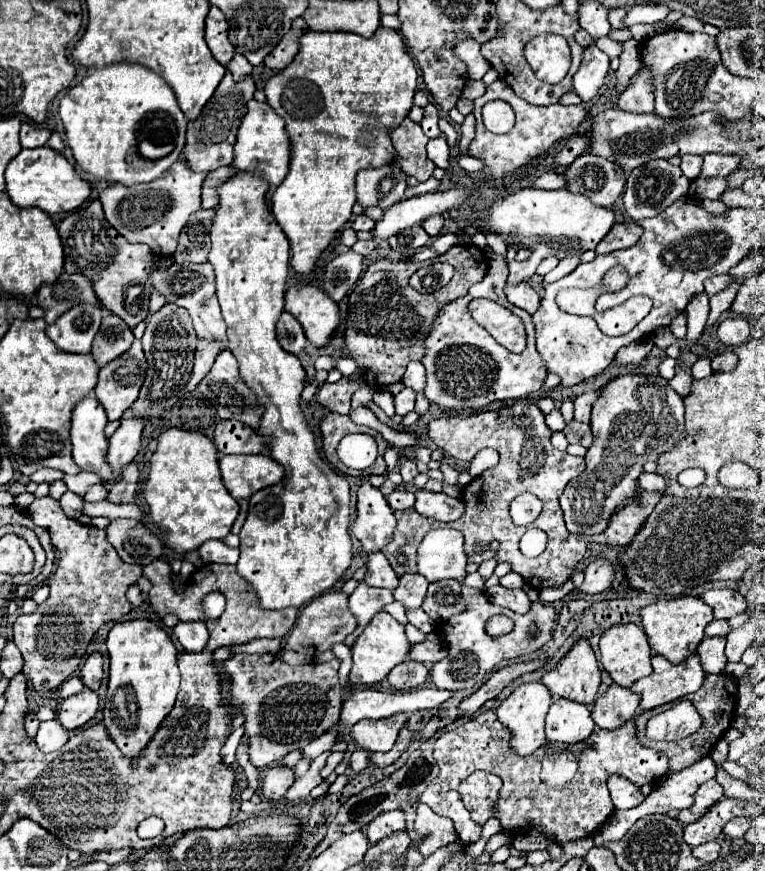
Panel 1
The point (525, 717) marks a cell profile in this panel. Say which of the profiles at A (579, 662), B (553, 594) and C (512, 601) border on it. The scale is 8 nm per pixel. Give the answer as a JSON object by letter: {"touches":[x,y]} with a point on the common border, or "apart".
{"A":{"touches":[546,688]},"B":"apart","C":"apart"}

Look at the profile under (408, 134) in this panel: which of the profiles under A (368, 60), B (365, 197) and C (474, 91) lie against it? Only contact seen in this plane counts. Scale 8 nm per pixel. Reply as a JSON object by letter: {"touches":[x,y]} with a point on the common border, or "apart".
{"A":{"touches":[392,141]},"B":{"touches":[401,169]},"C":"apart"}

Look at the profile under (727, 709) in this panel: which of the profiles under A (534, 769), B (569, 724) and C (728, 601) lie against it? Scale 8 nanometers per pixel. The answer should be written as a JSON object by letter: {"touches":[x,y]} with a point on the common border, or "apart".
{"A":{"touches":[650,747]},"B":"apart","C":"apart"}

